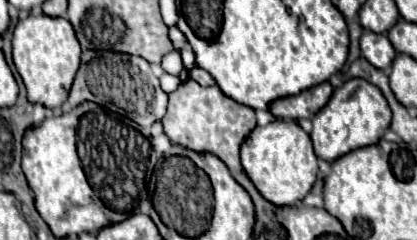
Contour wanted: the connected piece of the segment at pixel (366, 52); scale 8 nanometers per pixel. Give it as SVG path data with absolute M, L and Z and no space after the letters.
M363 31L363 35L361 35L361 53L371 65L387 71L391 67L393 59L395 59L397 51L391 45L391 41L387 39L387 35L373 33L373 31Z

